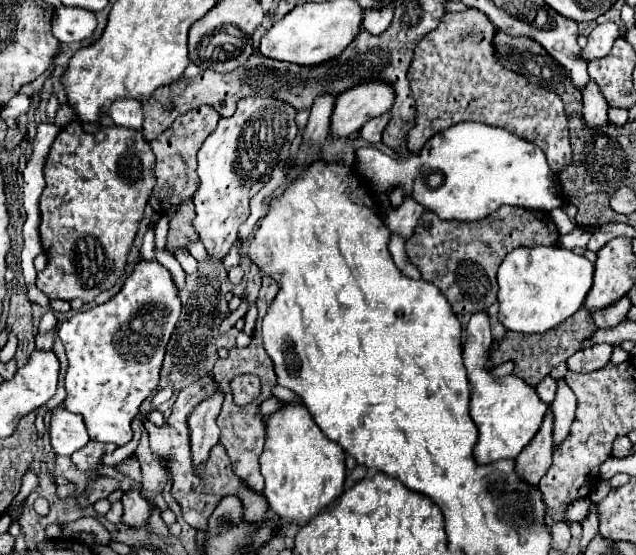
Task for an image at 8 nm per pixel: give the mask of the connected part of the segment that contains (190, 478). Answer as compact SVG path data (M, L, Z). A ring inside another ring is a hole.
M208 375L202 377L186 386L178 395L172 407L172 415L168 419L166 427L156 427L154 423L146 420L144 425L150 444L152 453L156 453L162 463L168 469L168 475L172 479L172 497L178 501L178 505L182 507L182 515L184 521L194 527L194 529L206 529L206 519L210 517L210 513L214 511L214 505L218 505L218 501L224 495L236 495L242 499L244 509L246 509L246 521L250 523L258 523L264 519L266 511L268 511L268 503L266 497L262 493L256 493L254 489L250 489L234 471L230 465L230 459L226 455L226 451L220 445L220 451L210 451L210 459L204 461L198 467L192 467L192 453L190 453L190 429L188 429L188 413L194 411L200 402L214 394L216 390L214 380Z

